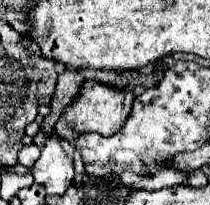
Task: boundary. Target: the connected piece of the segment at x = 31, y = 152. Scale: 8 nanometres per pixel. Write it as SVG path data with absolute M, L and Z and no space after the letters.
M28 144L28 146L24 146L24 148L18 152L18 162L20 162L24 168L32 168L34 162L38 160L38 156L40 156L40 146Z

